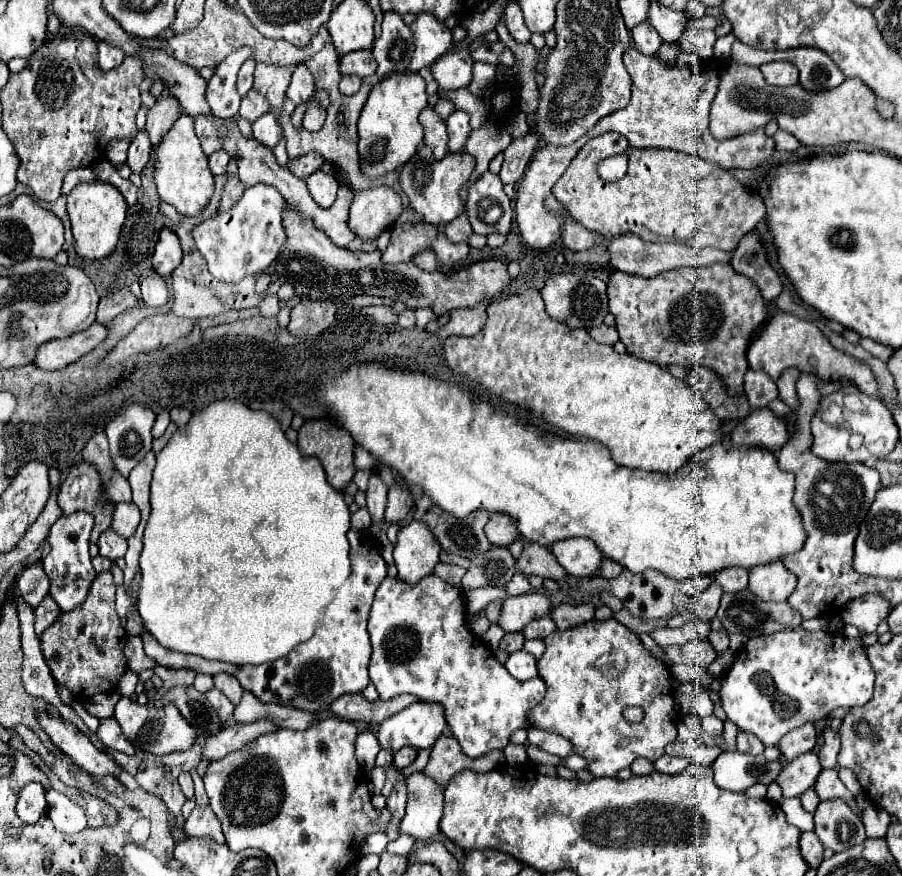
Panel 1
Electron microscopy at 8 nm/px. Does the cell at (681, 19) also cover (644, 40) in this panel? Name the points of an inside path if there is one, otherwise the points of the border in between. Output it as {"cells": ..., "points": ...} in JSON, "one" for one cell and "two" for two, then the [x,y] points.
{"cells":"two","points":[[647,21],[657,30],[657,33],[661,36],[661,39],[663,39],[664,42]]}

